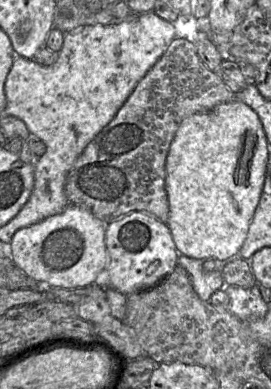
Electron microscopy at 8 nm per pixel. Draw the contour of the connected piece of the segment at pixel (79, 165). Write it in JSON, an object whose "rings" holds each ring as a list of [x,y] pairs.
{"rings":[[[175,38],[138,82],[115,117],[89,142],[69,170],[64,191],[71,205],[80,206],[104,223],[112,223],[133,211],[146,212],[167,224],[169,202],[165,187],[166,158],[181,122],[196,113],[237,99],[224,82],[201,61],[196,46],[186,38]]]}

